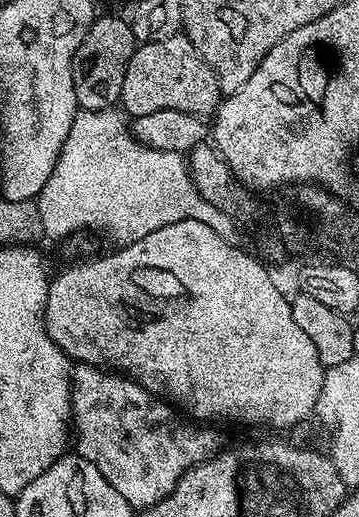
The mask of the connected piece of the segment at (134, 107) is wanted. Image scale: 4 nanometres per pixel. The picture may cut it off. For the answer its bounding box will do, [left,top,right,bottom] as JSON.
[120,34,221,118]

